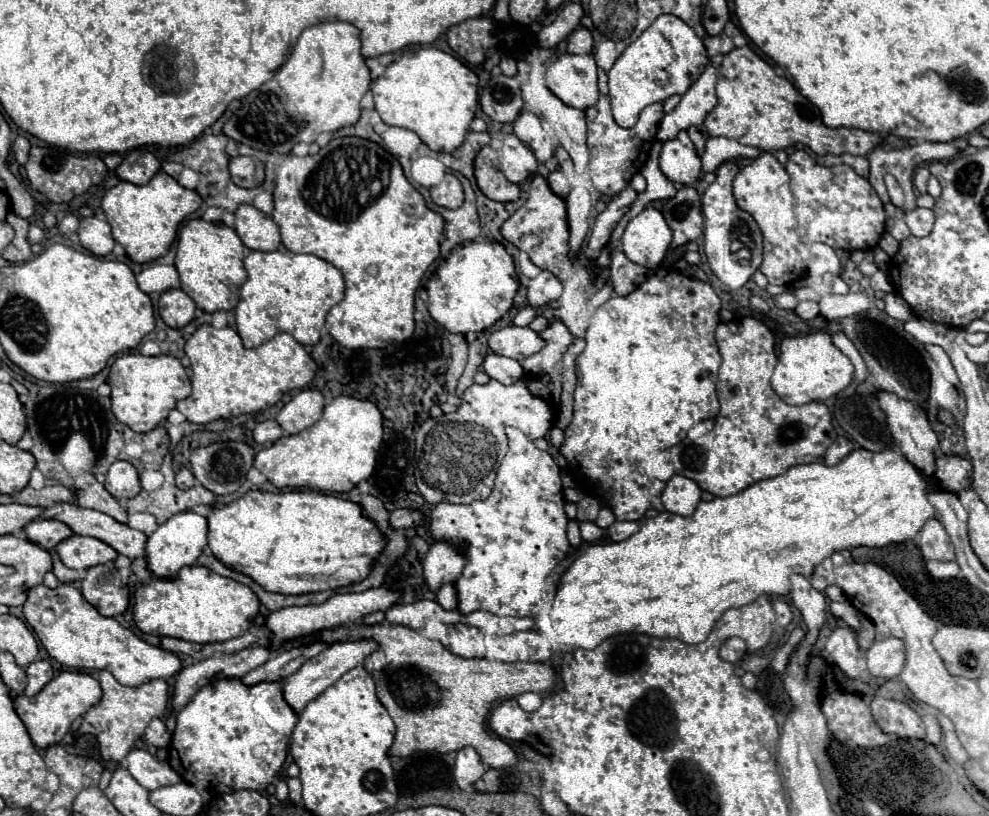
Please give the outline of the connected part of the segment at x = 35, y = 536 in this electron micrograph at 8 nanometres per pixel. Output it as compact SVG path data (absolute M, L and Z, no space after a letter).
M33 519L23 527L25 537L41 549L51 551L59 541L71 535L69 527L53 519Z

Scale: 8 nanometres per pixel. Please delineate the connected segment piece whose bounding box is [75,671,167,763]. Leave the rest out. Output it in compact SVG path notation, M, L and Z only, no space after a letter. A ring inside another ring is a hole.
M99 671L97 675L101 687L101 699L83 715L83 723L75 731L77 737L93 733L97 741L97 753L103 761L121 763L133 749L135 741L145 731L151 717L161 717L167 705L167 683L165 679L151 679L135 687L127 687L115 681L109 671Z

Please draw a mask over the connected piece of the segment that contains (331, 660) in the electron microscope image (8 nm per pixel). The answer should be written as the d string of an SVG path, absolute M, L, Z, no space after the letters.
M347 641L347 643L333 643L329 647L325 647L317 657L313 657L311 661L303 663L291 677L285 677L281 683L281 691L283 691L283 699L287 701L287 705L299 713L309 701L313 701L315 697L319 697L329 685L333 685L343 673L359 667L363 663L363 659L375 649L373 641Z

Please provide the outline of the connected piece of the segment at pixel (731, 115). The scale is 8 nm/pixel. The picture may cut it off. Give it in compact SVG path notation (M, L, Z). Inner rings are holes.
M735 47L727 53L727 73L717 83L717 105L707 113L701 133L707 137L731 137L743 145L753 145L763 151L787 149L789 145L807 145L813 153L853 153L867 155L881 137L871 131L851 129L851 127L827 127L819 119L815 105L799 95L789 79L775 75L773 67L757 57L749 47Z

